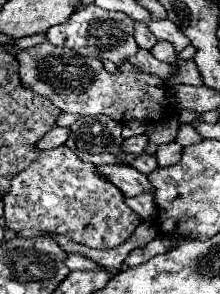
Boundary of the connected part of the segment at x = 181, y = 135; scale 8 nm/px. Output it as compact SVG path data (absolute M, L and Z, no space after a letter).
M180 124L178 134L176 134L176 142L178 142L180 146L192 146L192 144L198 144L198 142L202 142L202 140L204 140L204 138L196 132L194 126L190 126L190 124Z

